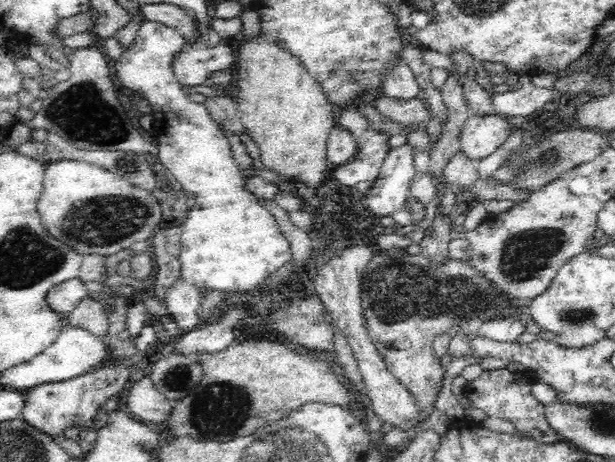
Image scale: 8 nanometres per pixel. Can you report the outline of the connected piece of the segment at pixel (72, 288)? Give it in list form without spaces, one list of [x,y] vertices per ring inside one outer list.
[[[78,277],[66,280],[46,291],[45,301],[48,306],[61,316],[74,310],[74,307],[86,295],[91,295],[85,288],[84,281]]]

